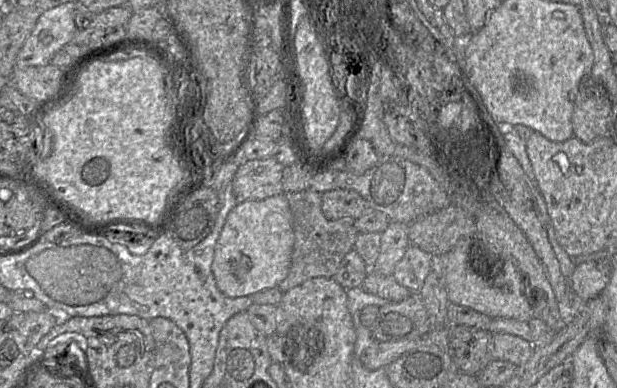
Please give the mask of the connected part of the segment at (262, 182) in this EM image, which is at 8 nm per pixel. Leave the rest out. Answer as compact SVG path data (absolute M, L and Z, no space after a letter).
M272 157L241 162L233 179L233 192L237 203L282 194L283 168Z

